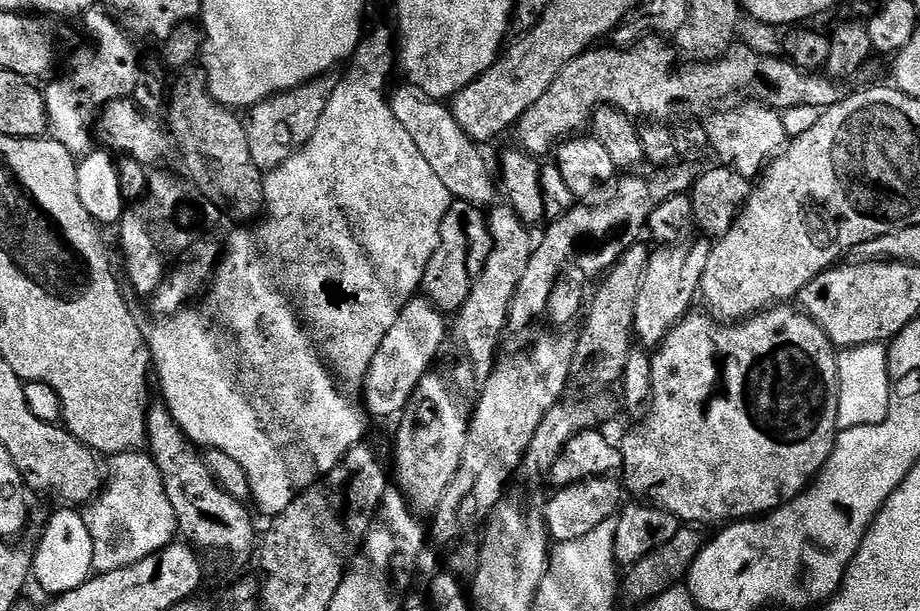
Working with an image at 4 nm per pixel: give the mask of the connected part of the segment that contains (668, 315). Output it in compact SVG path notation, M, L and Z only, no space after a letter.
M685 239L683 242L657 247L648 257L642 290L638 290L638 306L634 306L632 327L635 339L645 349L652 350L659 346L670 334L672 327L689 315L691 308L688 307L695 300L697 303L702 274L706 270L706 258L710 258L712 249L707 239L699 239Z

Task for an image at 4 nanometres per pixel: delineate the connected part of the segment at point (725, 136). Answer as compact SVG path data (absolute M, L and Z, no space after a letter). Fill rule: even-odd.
M759 102L747 103L741 108L718 113L712 121L707 121L706 127L711 151L720 155L719 163L752 182L788 147L790 137L784 129L784 121L779 111Z

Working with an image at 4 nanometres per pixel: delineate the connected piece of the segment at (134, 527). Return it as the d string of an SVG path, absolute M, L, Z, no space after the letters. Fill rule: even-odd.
M128 451L113 455L106 464L106 483L87 505L86 519L93 538L93 573L122 570L160 552L177 539L174 506L166 498L162 474L147 451Z

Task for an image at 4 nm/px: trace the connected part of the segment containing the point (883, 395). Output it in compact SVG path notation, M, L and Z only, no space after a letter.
M864 344L861 348L846 348L839 353L839 412L837 429L864 428L878 425L888 417L891 380L888 350L884 344Z

